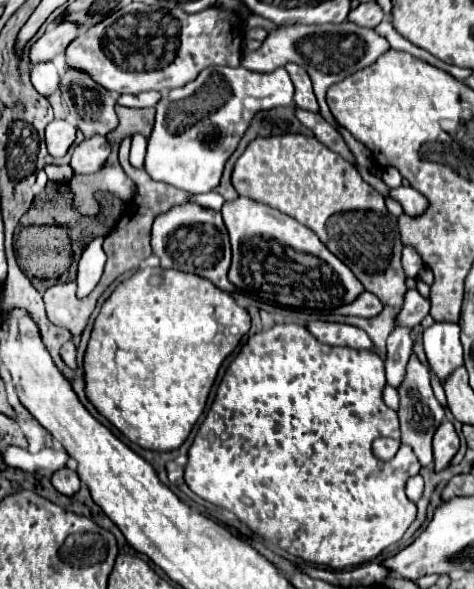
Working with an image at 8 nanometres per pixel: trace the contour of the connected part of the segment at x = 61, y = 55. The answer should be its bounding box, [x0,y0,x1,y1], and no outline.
[30,22,80,65]

